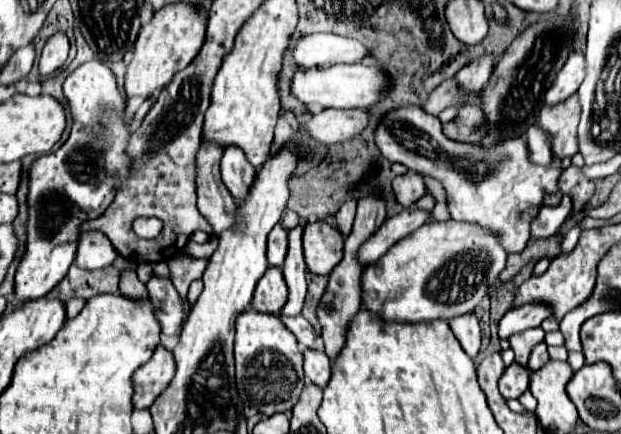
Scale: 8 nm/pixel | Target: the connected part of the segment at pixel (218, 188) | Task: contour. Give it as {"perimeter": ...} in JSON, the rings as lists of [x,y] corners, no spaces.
{"perimeter":[[[202,145],[196,155],[198,211],[212,225],[216,235],[236,227],[238,223],[238,203],[234,201],[230,191],[226,191],[226,185],[220,179],[220,159],[222,151],[218,151],[216,145]]]}

